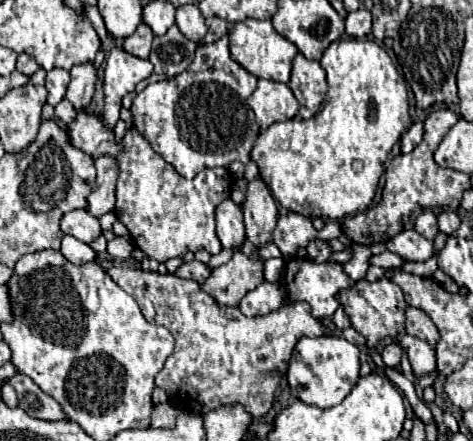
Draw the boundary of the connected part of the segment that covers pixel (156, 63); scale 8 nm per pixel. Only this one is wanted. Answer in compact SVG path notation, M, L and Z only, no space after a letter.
M173 25L163 37L153 39L149 61L155 67L155 73L159 75L179 75L183 73L193 59L195 43L189 41L177 25Z

